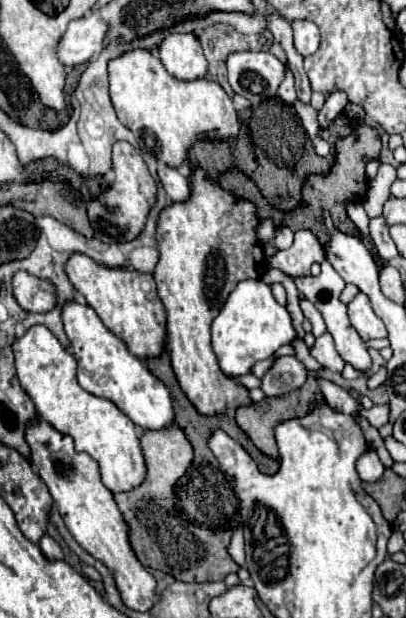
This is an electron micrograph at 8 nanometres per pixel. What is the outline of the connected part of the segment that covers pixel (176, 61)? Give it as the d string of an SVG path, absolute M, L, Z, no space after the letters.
M168 35L160 45L160 61L166 71L178 81L208 79L208 61L194 35Z

